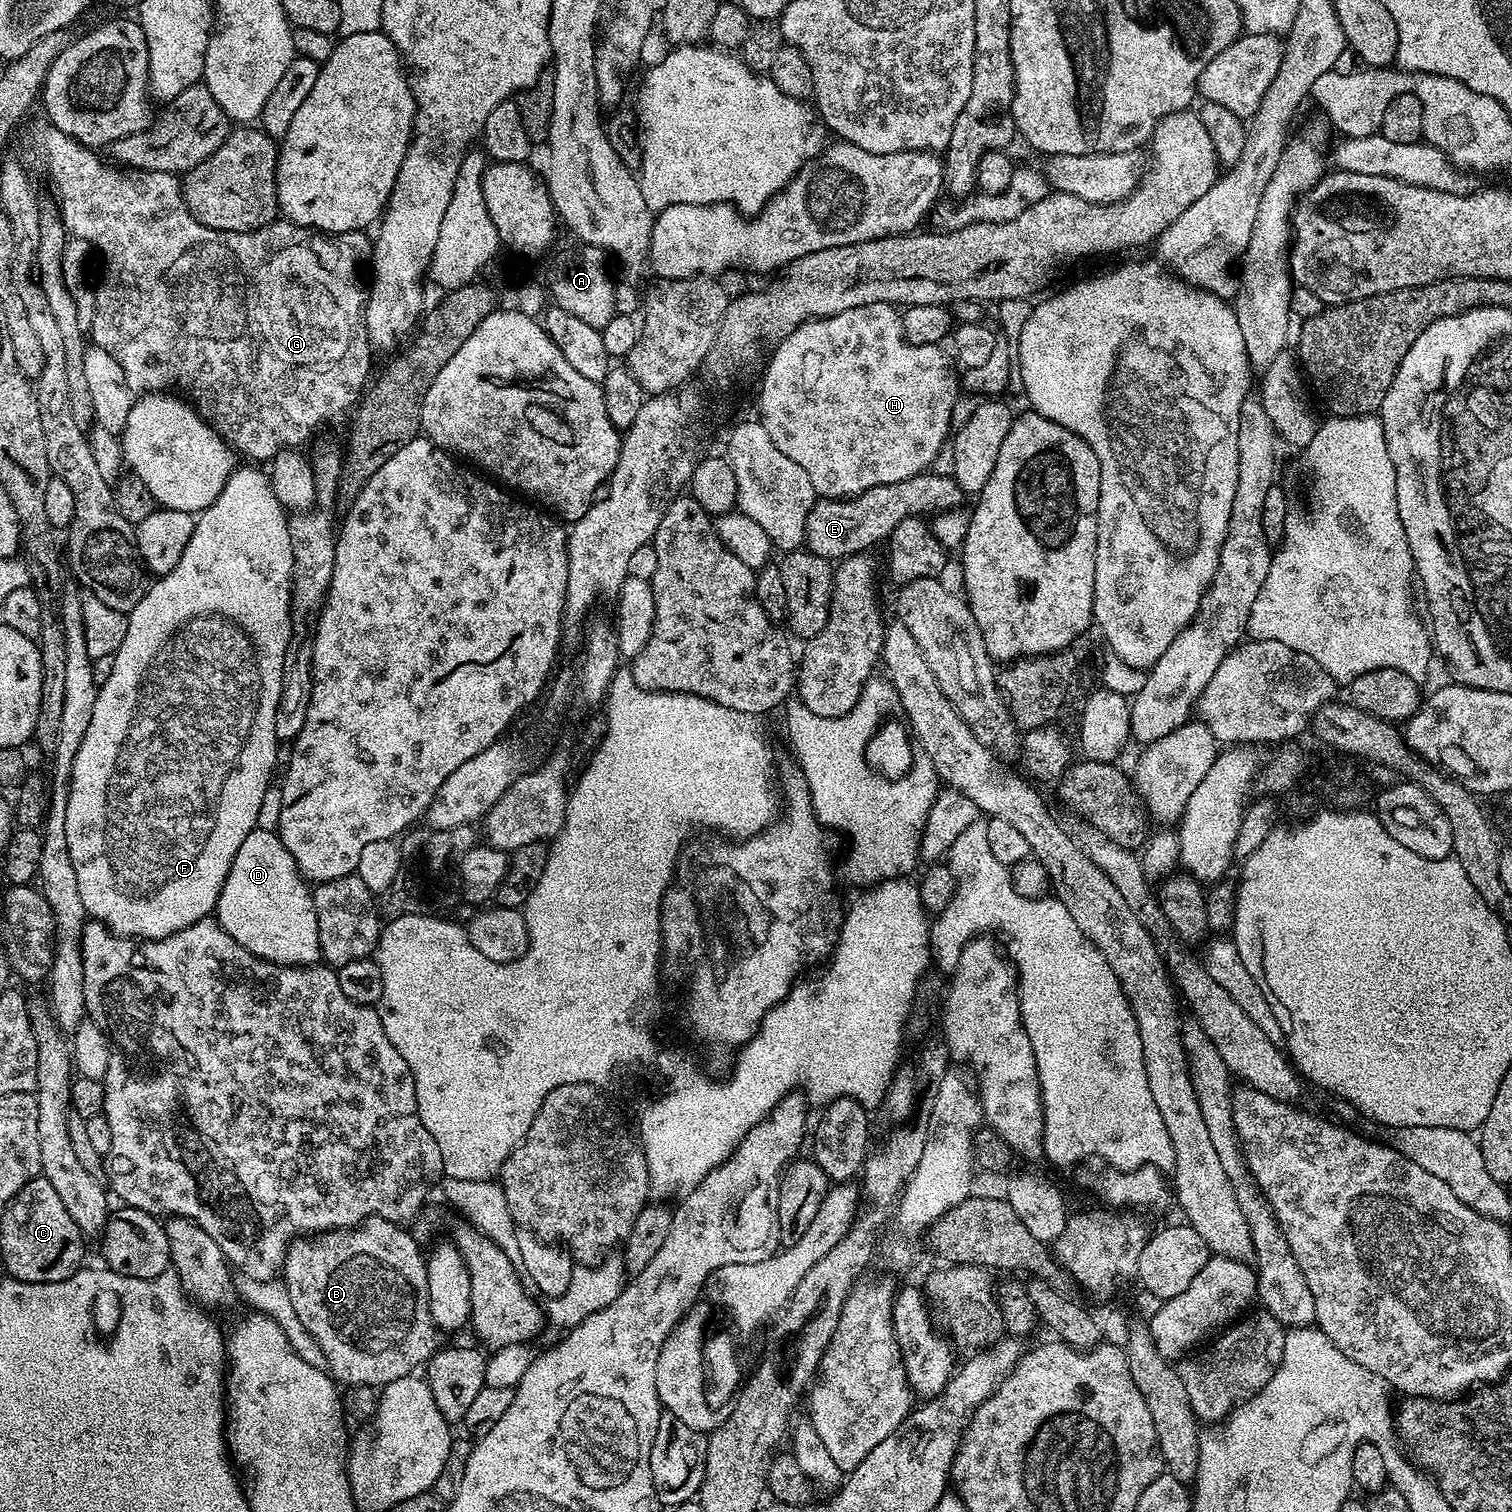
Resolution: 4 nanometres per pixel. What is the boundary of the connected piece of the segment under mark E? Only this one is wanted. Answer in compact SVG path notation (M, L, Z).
M936 470L921 472L919 476L894 482L886 486L874 486L862 494L843 500L817 499L810 510L806 533L807 551L822 558L839 562L847 556L867 553L876 543L887 541L892 531L911 516L927 517L929 514L948 512L951 508L961 507L966 494L958 486L951 474L939 476Z

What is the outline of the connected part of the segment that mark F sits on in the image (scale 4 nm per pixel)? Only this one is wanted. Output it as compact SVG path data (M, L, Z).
M237 467L229 476L225 488L218 494L217 500L203 512L196 516L194 534L190 534L190 542L186 542L186 550L182 558L178 558L178 566L170 570L165 576L153 579L148 585L146 594L138 606L134 606L127 613L128 625L126 638L122 638L122 646L114 654L114 666L110 670L110 678L96 689L94 714L90 718L90 726L86 729L86 738L82 738L82 746L78 746L78 758L74 758L72 767L72 781L68 787L68 801L66 802L66 846L70 850L70 862L74 864L74 874L78 880L78 894L82 896L82 906L85 913L93 921L104 924L118 936L127 936L134 940L157 940L166 938L194 922L211 917L216 910L216 903L220 897L222 886L226 882L226 874L230 874L230 866L234 862L234 854L238 854L238 846L246 842L246 834L256 829L258 809L262 806L262 798L266 790L273 783L272 771L276 768L276 747L278 741L274 730L274 718L278 710L278 702L284 685L284 655L288 653L288 645L292 643L292 571L294 570L294 550L290 546L289 513L278 502L272 489L272 481L267 471L259 472L259 467Z

